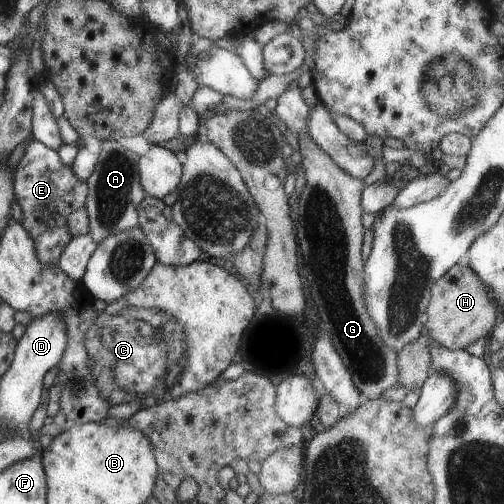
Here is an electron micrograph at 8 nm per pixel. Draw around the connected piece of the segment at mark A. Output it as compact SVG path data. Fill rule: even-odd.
M104 140L98 144L96 165L86 180L88 193L83 206L87 211L89 234L96 244L110 234L138 224L137 205L146 195L138 175L138 158L137 153L116 141Z

